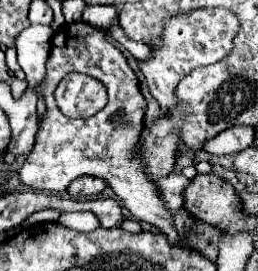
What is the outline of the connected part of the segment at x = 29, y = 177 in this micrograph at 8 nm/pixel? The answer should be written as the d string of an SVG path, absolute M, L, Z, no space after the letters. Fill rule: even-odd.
M66 23L52 37L52 51L46 63L46 75L38 83L36 93L44 97L48 115L36 135L36 145L26 157L20 179L22 183L38 191L64 191L70 181L82 175L94 175L104 179L116 193L116 197L138 219L152 223L168 235L172 245L182 245L172 223L172 215L164 205L164 197L152 175L146 171L146 161L140 151L142 129L146 115L146 99L140 91L140 83L124 53L114 47L104 29L90 23ZM72 71L86 73L100 79L108 89L108 103L102 111L88 119L68 119L54 103L54 89L60 79Z

